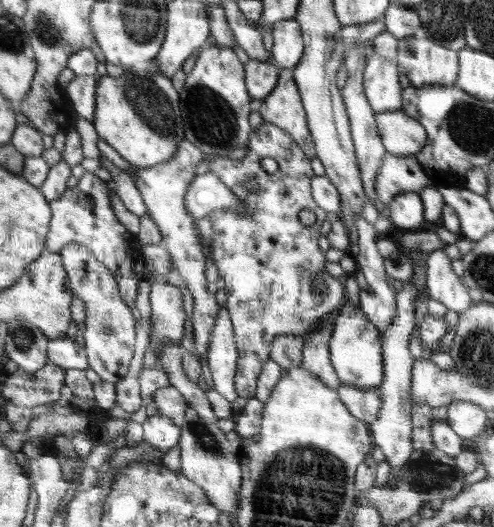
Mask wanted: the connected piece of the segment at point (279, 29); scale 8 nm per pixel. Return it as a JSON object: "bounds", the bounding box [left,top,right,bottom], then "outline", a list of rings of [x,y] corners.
{"bounds":[271,18,304,69],"outline":[[[294,18],[276,22],[271,32],[271,39],[274,42],[272,45],[272,60],[281,68],[293,69],[294,66],[297,66],[304,51],[300,24]]]}

